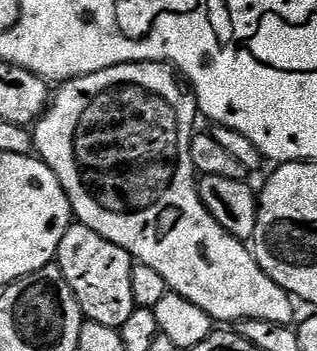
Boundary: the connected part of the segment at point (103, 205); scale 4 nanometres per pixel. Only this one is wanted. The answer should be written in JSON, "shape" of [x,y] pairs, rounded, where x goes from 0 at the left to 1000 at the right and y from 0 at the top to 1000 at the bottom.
{"shape":[[[394,177],[353,194],[328,194],[315,205],[290,205],[249,222],[221,222],[192,236],[167,259],[139,322],[101,362],[101,416],[117,447],[129,450],[139,467],[151,467],[151,479],[164,479],[177,513],[189,513],[189,524],[221,573],[230,618],[256,641],[290,650],[290,661],[315,661],[315,672],[328,672],[328,684],[353,684],[353,695],[391,707],[407,718],[413,735],[467,752],[467,764],[492,764],[492,775],[505,775],[505,786],[517,786],[527,818],[546,835],[590,849],[621,877],[637,880],[678,920],[729,917],[729,923],[748,923],[792,906],[795,912],[833,912],[858,923],[912,929],[931,915],[931,852],[905,838],[896,821],[874,815],[826,772],[820,752],[801,738],[792,704],[767,681],[744,678],[719,664],[662,613],[656,593],[644,593],[644,581],[631,570],[625,507],[606,467],[606,433],[599,430],[599,413],[618,379],[612,345],[628,345],[628,336],[625,285],[615,279],[609,256],[580,242],[577,225],[555,208],[546,185],[517,177]]]}

